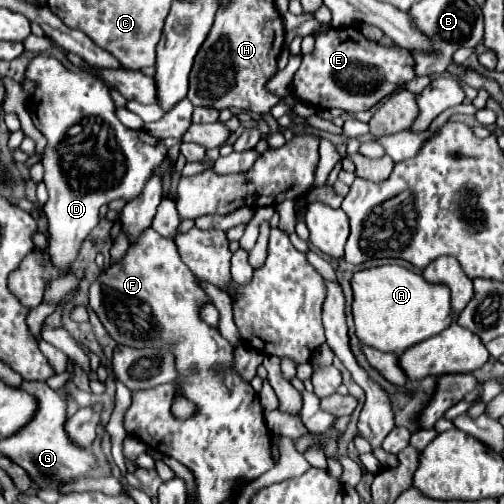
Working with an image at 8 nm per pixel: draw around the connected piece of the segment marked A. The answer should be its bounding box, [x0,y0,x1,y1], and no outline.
[352,264,454,354]

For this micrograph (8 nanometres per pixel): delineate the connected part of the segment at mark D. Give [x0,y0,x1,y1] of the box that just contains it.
[24,52,166,272]

